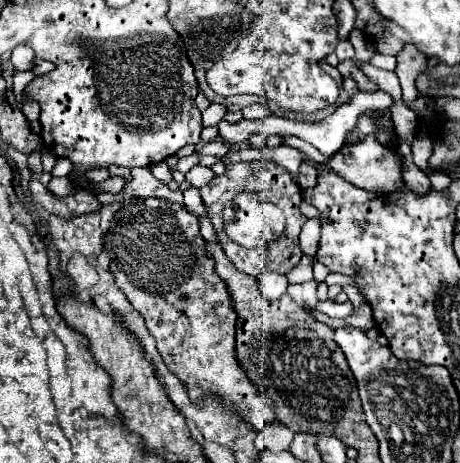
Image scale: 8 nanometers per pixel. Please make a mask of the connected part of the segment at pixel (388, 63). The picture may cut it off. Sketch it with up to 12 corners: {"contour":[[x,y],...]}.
{"contour":[[373,55],[371,65],[395,71],[393,55]]}

